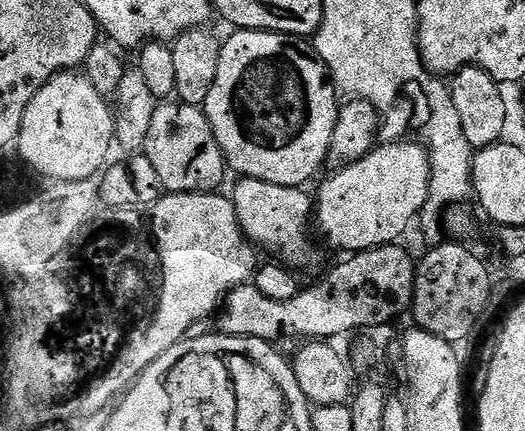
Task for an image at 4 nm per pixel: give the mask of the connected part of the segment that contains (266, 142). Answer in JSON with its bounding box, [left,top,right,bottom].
[202,29,341,187]

